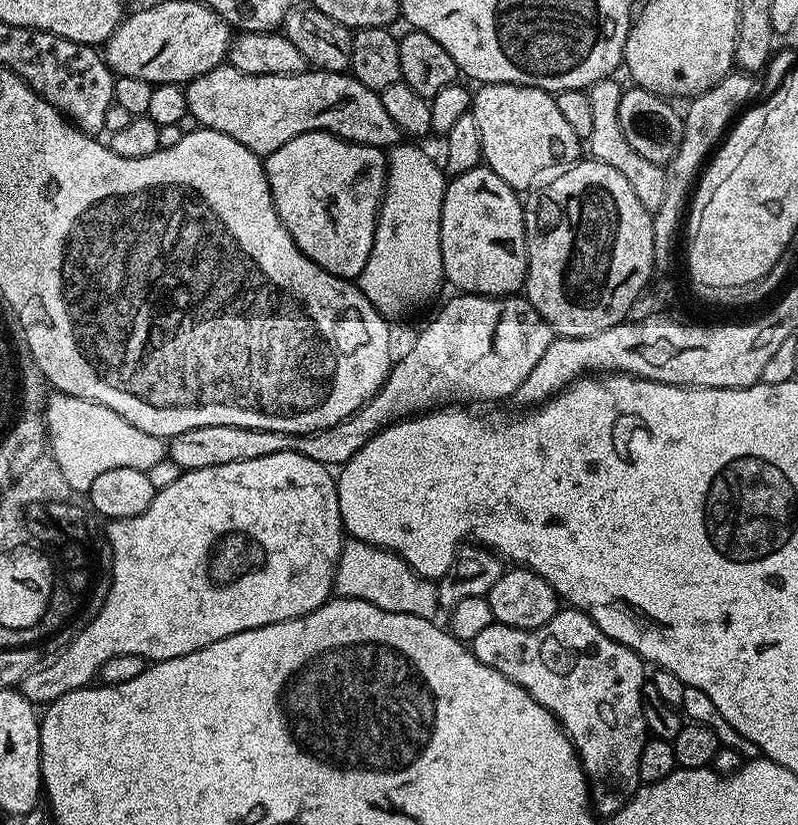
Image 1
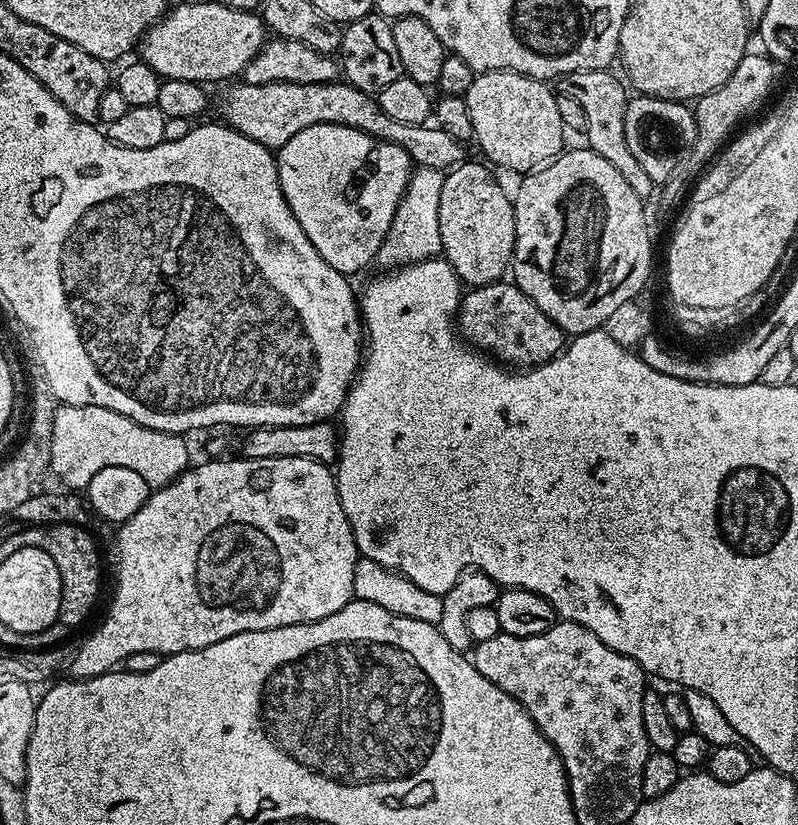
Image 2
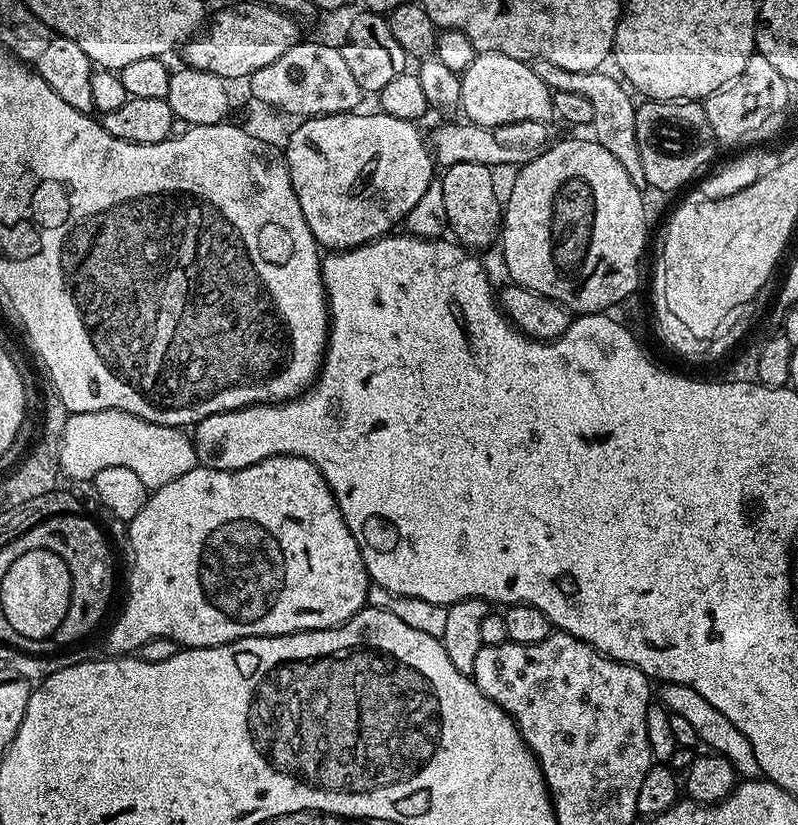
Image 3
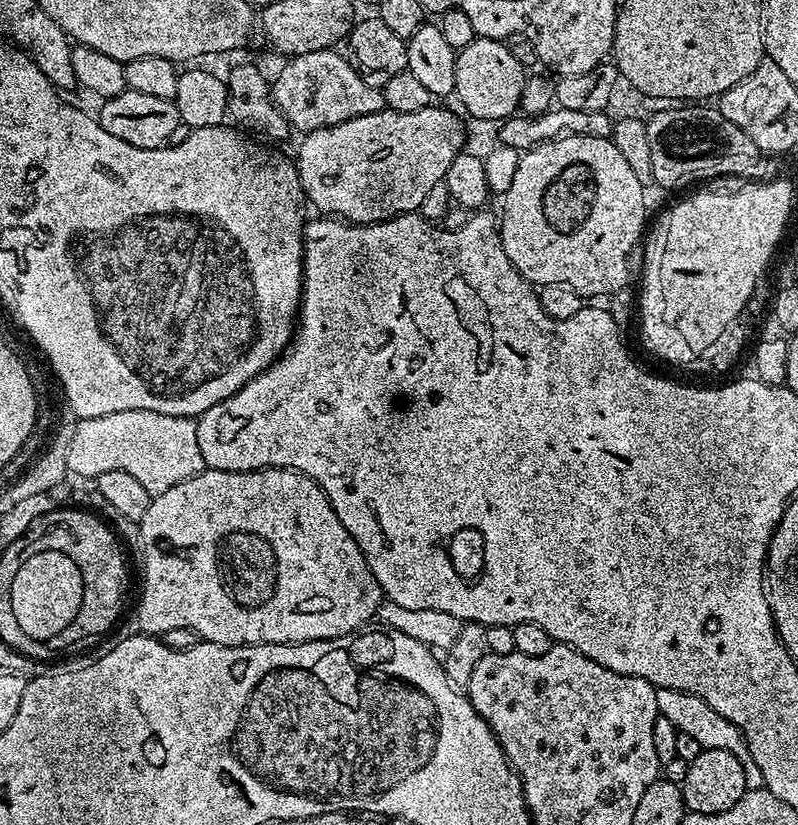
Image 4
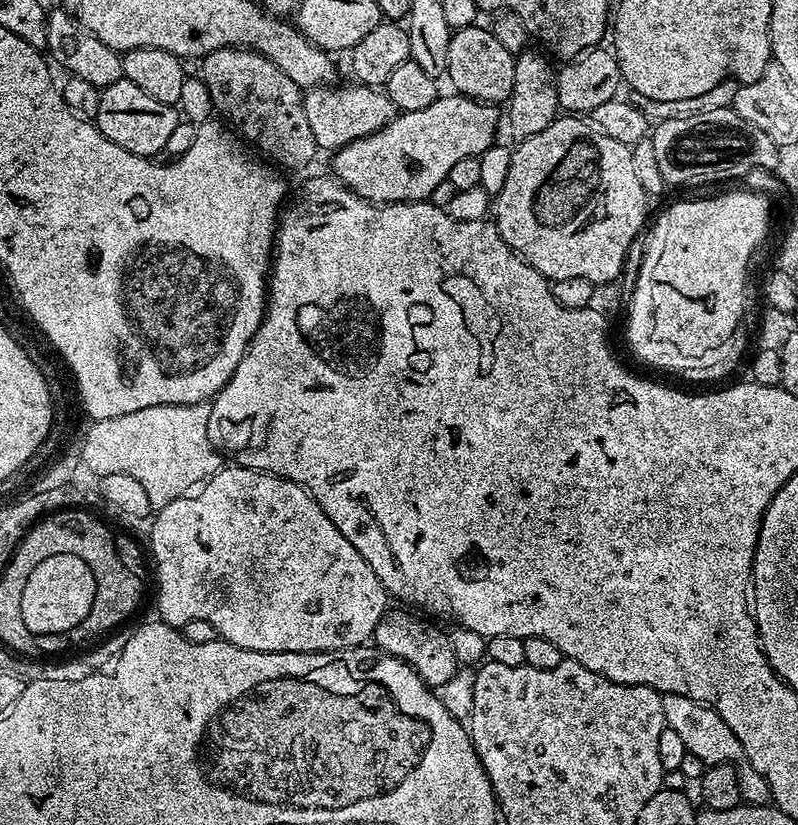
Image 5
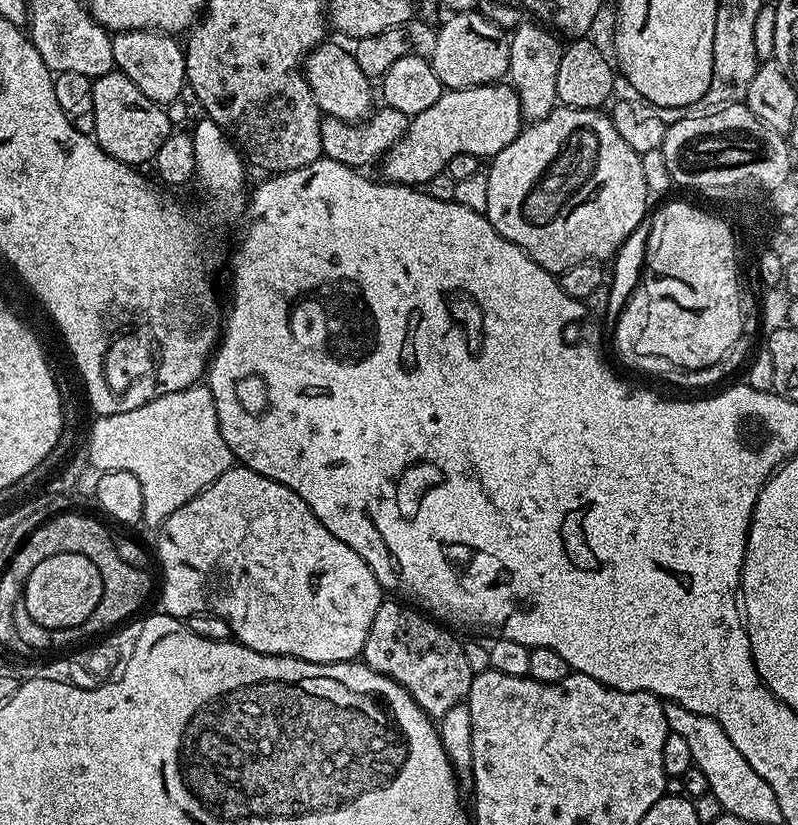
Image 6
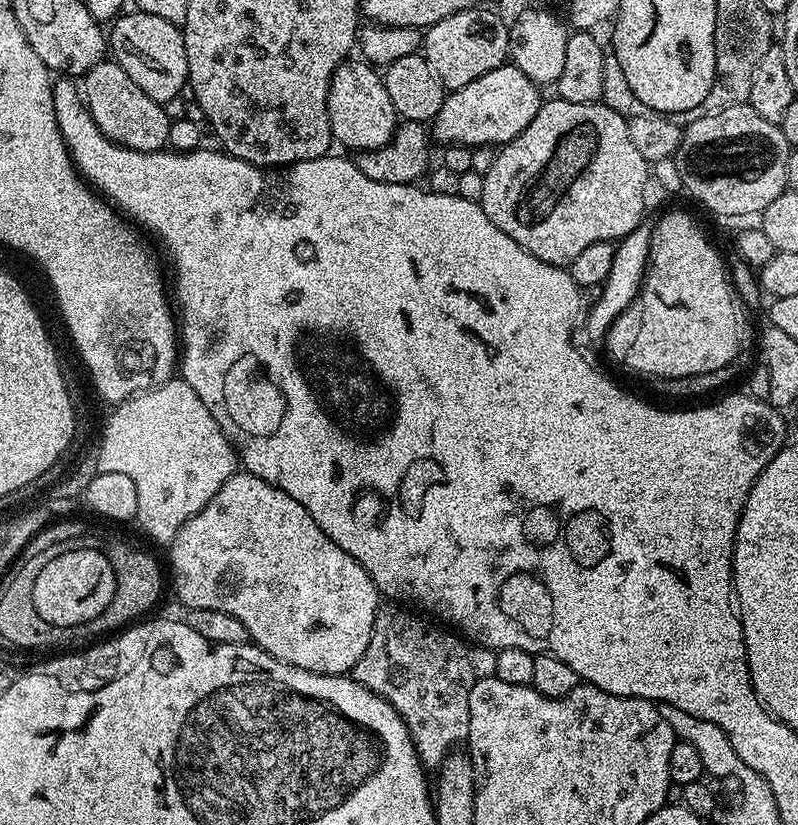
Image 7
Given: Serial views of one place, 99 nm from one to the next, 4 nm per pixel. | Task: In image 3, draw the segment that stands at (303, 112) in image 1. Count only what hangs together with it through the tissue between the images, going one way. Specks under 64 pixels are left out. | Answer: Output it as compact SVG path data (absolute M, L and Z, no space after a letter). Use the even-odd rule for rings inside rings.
M543 120L514 122L501 128L487 128L471 122L464 124L440 124L430 132L433 161L441 169L458 166L458 162L478 162L482 166L499 170L503 164L523 166L534 162L553 143L554 135Z

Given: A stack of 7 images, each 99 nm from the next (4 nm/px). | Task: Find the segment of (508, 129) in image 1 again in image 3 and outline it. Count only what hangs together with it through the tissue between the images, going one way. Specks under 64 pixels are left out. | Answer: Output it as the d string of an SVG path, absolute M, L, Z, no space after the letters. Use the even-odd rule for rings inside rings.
M482 52L470 62L460 77L460 108L467 119L478 126L501 128L514 122L553 119L552 93L531 70L529 61L510 58L497 52Z

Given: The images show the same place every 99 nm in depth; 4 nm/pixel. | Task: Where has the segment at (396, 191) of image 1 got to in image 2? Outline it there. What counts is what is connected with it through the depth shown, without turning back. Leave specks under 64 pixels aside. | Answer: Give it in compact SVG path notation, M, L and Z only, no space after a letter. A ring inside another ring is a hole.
M417 167L408 179L408 188L400 199L394 222L386 234L375 263L385 264L388 270L406 264L417 264L419 260L430 260L441 255L442 234L438 234L438 201L442 199L442 182L445 173L439 168Z

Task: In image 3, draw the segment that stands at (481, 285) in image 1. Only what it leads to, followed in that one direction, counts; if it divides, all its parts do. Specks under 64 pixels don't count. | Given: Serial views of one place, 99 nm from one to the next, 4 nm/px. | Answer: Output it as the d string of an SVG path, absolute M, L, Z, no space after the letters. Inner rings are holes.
M458 162L458 166L443 169L439 177L442 199L446 201L446 218L451 235L469 250L488 248L497 243L502 227L502 200L496 197L493 169L478 162Z

